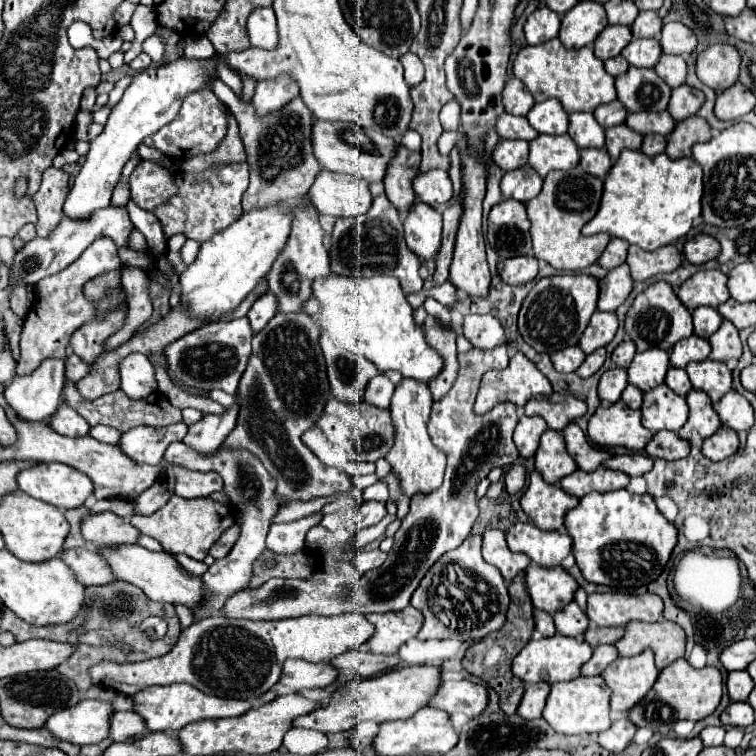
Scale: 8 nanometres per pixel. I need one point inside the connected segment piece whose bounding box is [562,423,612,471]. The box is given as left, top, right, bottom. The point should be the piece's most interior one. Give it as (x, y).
(586, 457)

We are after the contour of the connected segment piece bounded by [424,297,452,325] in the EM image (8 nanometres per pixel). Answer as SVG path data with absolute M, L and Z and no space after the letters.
M428 297L428 299L424 301L424 309L428 311L428 315L438 317L438 319L440 319L440 321L444 321L446 325L452 325L452 323L450 323L450 317L448 317L448 309L446 309L444 305L440 305L438 301L434 301L434 299L430 299L430 297Z

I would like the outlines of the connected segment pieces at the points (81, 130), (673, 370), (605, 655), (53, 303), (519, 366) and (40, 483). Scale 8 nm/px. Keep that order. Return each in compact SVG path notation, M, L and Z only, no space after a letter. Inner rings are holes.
M80 108L75 119L75 139L84 139L84 141L88 141L86 131L88 131L90 121L92 121L92 114Z
M670 367L668 369L668 373L666 373L666 385L674 393L678 393L680 397L684 397L692 389L692 383L690 383L686 371L684 369L678 369L678 367Z
M614 645L596 647L590 661L582 665L582 675L600 675L614 659L618 659L618 651Z
M98 237L94 243L90 243L90 247L80 255L78 261L68 265L62 273L46 277L38 283L40 299L34 303L34 309L26 315L24 325L22 325L20 361L18 361L18 373L20 375L32 373L48 357L64 357L64 349L66 349L72 333L80 325L94 319L98 313L102 313L114 305L120 305L126 299L124 291L112 291L112 295L108 295L100 305L92 305L82 295L82 287L88 279L92 279L100 273L112 271L112 269L120 269L120 265L122 265L122 261L118 257L114 241L106 239L106 237Z
M516 351L510 359L508 369L488 371L482 377L474 411L486 413L500 401L512 401L522 409L530 397L550 393L552 385L546 375L542 375L538 367L534 367L534 363L522 355L522 351Z
M38 463L36 467L22 469L16 481L34 499L60 509L78 507L92 493L92 481L64 463Z

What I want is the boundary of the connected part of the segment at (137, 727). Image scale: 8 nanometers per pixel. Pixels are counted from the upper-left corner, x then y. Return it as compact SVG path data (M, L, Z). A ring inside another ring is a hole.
M114 711L110 717L110 737L114 741L130 741L132 737L146 735L144 719L134 711Z

